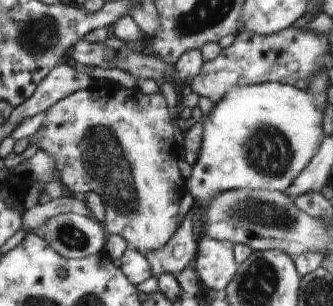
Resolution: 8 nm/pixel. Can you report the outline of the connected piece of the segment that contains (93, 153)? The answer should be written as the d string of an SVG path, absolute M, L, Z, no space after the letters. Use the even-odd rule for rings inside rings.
M95 85L80 89L58 101L46 111L46 117L36 134L29 137L30 144L46 151L54 160L54 173L65 190L75 193L98 193L106 209L105 234L120 235L129 245L142 253L158 251L172 238L178 227L178 205L186 193L182 175L178 171L180 145L172 137L170 115L162 93L144 95L134 87L114 91L112 85Z

